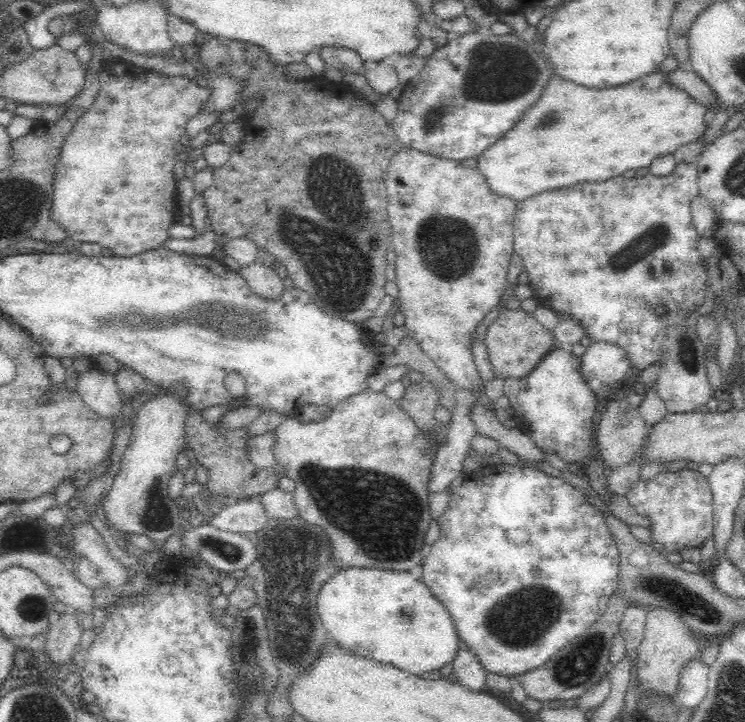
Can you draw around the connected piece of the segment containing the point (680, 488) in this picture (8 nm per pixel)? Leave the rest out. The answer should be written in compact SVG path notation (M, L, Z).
M686 467L672 472L662 469L650 480L636 480L626 496L636 512L650 521L649 537L659 543L669 557L677 557L682 548L701 547L711 540L714 528L714 498L706 478L699 470Z

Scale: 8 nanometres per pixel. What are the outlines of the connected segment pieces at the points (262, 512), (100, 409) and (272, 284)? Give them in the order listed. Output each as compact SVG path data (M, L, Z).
M257 497L248 500L230 501L220 509L218 515L212 515L208 525L214 526L223 532L232 532L252 537L258 530L269 522L266 507Z
M93 365L76 378L77 391L86 406L106 418L127 417L128 406L120 399L115 375Z
M254 262L254 264L241 267L239 271L242 277L246 279L250 289L254 291L255 296L275 299L284 290L282 278L276 272L276 268L272 269L266 264Z

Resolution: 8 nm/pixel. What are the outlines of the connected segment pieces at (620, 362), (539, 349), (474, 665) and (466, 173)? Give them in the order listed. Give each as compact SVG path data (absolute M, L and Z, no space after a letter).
M606 341L590 343L580 357L580 373L584 379L598 378L603 385L622 380L630 368L628 353Z
M501 308L496 320L488 326L486 345L490 362L493 366L495 376L498 378L522 378L528 376L542 361L548 352L558 347L558 341L554 339L553 332L546 329L534 314L525 312L523 309Z
M461 640L453 658L452 679L464 688L478 692L484 688L486 673L476 655Z
M400 146L400 150L390 160L387 168L387 179L385 180L387 188L387 218L390 221L391 247L396 252L395 262L395 283L398 286L397 298L400 300L399 304L399 321L405 325L407 332L411 334L421 346L421 349L435 362L435 365L460 389L468 389L474 391L480 397L480 404L490 409L496 410L496 405L486 397L484 392L485 382L480 379L480 374L474 365L472 357L472 336L476 336L476 326L482 322L484 316L496 308L496 306L503 305L500 301L506 288L508 288L508 268L512 264L512 259L515 258L514 244L514 219L518 201L500 196L490 189L486 177L480 173L480 170L463 166L459 161L440 158L429 154L424 154L418 150L408 148L407 146Z

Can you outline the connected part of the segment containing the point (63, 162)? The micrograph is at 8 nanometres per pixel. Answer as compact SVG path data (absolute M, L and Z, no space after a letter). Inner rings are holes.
M120 60L104 64L98 71L97 77L99 78L99 89L95 101L88 108L88 112L78 118L78 122L76 122L72 132L66 136L64 144L62 144L60 158L56 162L54 178L52 178L52 181L54 181L54 194L50 213L52 213L52 219L66 229L66 233L68 233L67 240L70 242L74 241L76 244L83 242L98 243L100 246L112 250L115 256L132 257L144 251L162 247L164 242L171 239L168 233L170 227L174 226L174 224L179 224L183 217L180 214L180 207L178 207L178 189L176 183L174 183L175 162L177 161L181 136L185 133L187 123L190 118L194 118L204 108L205 102L209 99L211 89L199 86L188 77L167 75Z

